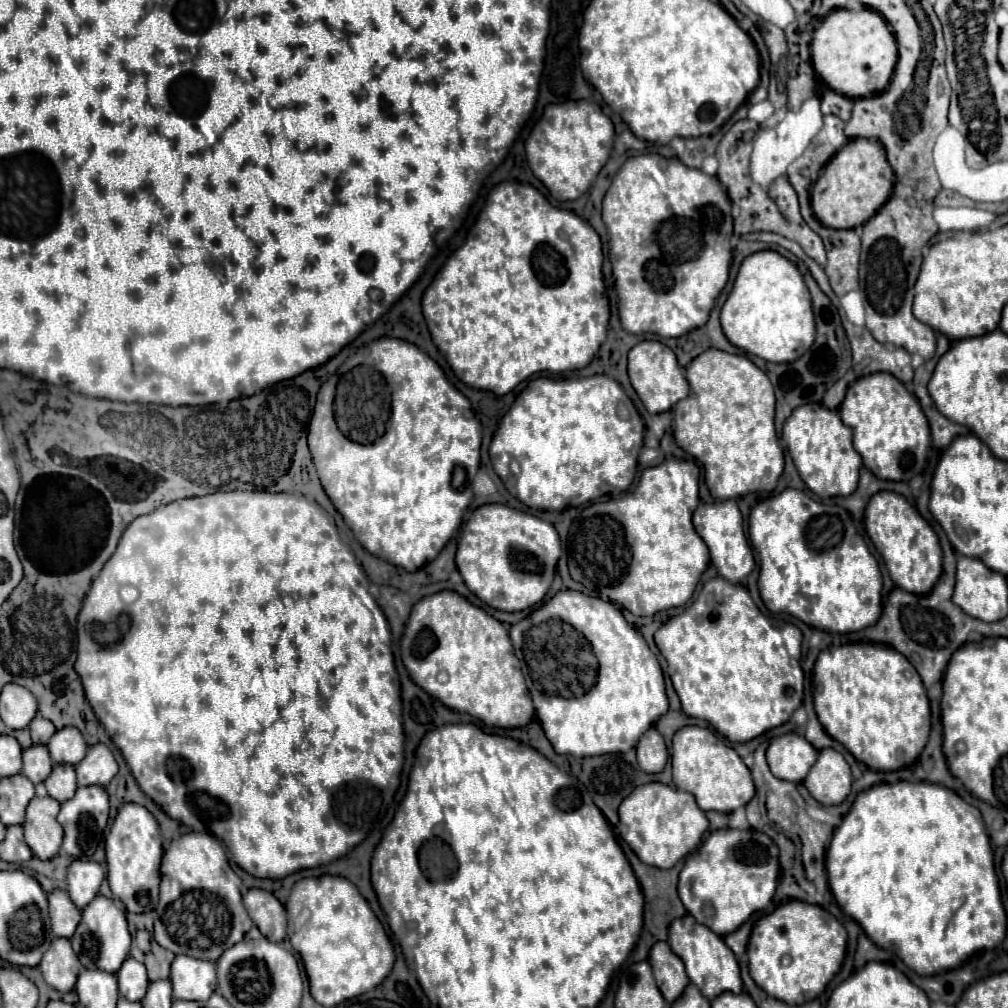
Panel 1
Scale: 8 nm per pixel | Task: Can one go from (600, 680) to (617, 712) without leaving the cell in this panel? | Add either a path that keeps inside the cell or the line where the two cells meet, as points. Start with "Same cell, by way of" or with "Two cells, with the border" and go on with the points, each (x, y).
Same cell, by way of (602, 699)

